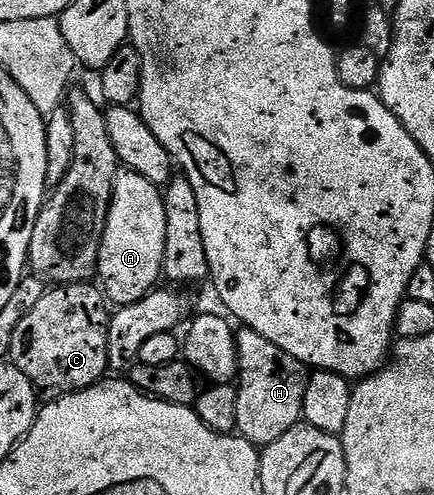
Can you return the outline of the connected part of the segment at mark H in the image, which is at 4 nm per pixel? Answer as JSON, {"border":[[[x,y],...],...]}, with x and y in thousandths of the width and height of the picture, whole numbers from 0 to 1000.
{"border":[[[544,669],[544,745],[548,752],[548,851],[544,871],[606,907],[641,891],[650,875],[694,853],[700,836],[703,743],[668,713],[641,705],[604,673]]]}

